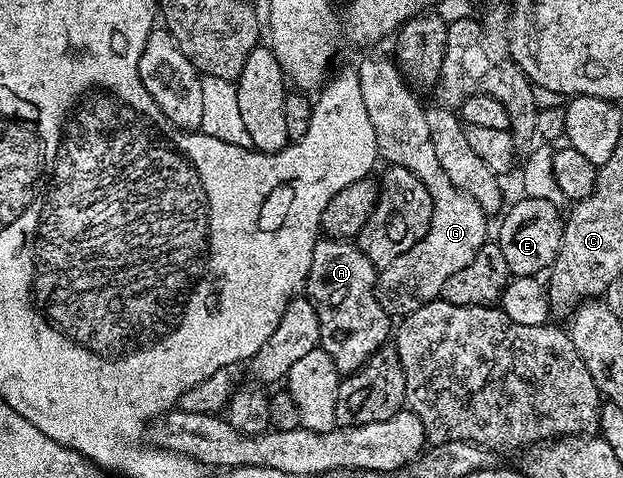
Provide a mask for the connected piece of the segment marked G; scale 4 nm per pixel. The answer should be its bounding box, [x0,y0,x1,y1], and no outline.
[357,55,489,317]

